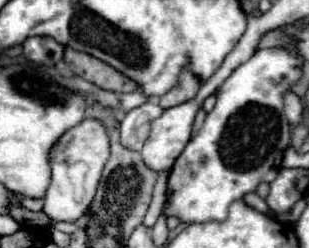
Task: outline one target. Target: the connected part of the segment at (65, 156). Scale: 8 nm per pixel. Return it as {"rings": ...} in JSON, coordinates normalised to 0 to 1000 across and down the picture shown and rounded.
{"rings":[[[272,480],[259,504],[214,528],[162,609],[168,730],[136,802],[149,819],[142,859],[181,891],[246,891],[252,875],[265,875],[304,802],[350,633],[356,633],[356,569],[324,488]]]}

